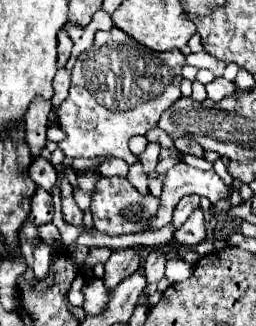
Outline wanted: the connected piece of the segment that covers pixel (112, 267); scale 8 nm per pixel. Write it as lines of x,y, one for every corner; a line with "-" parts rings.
122,249
114,251
106,263
106,273
104,273
104,285
108,289
116,287
122,279
138,271
140,267
140,255
134,249

